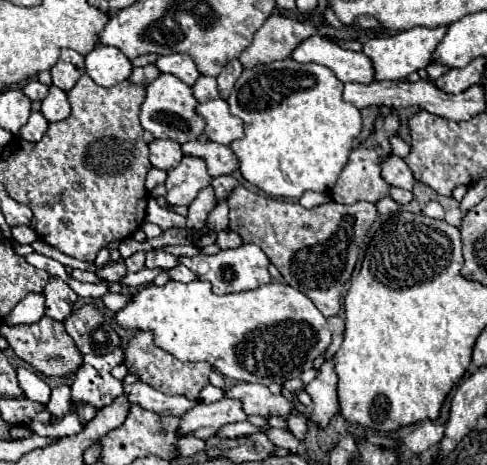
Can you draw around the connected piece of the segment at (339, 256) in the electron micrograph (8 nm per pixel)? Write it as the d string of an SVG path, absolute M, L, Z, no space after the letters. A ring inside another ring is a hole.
M236 187L228 197L228 205L230 205L230 229L236 231L244 243L258 243L262 247L262 251L268 255L268 259L272 261L272 265L282 273L282 277L286 279L288 285L292 285L294 289L298 289L306 297L310 297L312 303L318 307L318 311L324 317L334 317L340 309L338 301L340 301L342 287L354 271L360 243L376 219L374 203L358 201L354 205L340 205L336 201L330 201L330 203L318 205L314 209L304 209L298 201L264 197L264 195L248 191L246 187Z

